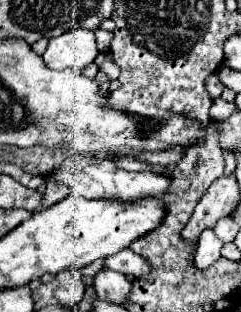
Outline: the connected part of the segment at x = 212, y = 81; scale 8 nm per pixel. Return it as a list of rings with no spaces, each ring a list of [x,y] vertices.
[[[211,75],[206,79],[206,90],[208,90],[212,99],[219,98],[224,88],[217,75]]]

